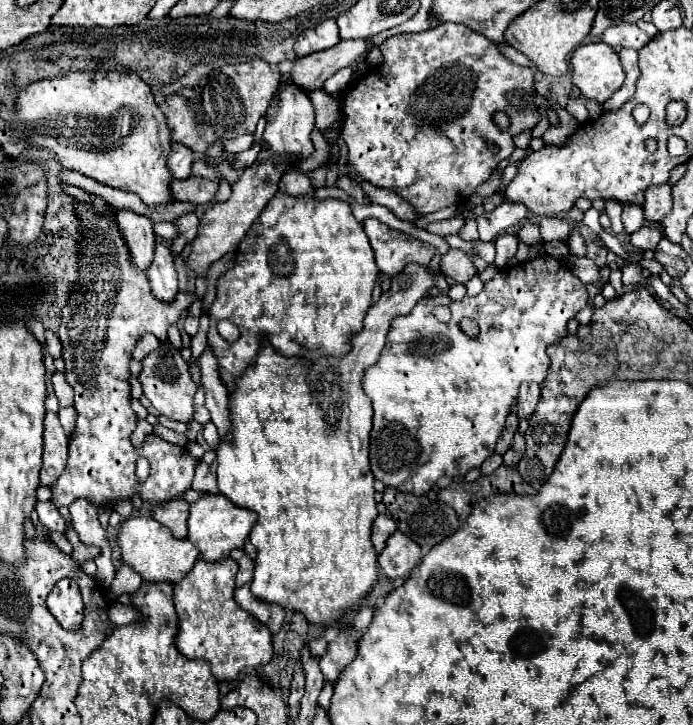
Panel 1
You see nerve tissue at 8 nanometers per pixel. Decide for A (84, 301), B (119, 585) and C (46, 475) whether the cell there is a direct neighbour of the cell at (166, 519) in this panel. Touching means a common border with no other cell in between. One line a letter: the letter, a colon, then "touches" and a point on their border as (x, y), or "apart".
A: touches (168, 500)
B: apart
C: apart

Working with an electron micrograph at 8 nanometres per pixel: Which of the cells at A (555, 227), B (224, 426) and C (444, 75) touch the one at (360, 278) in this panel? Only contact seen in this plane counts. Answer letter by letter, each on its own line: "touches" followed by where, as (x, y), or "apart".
A: apart
B: touches (218, 367)
C: apart

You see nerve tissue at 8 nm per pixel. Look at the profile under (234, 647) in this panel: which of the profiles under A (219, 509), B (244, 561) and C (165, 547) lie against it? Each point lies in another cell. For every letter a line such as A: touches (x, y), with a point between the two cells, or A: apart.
A: touches (212, 561)
B: touches (237, 569)
C: touches (188, 571)

